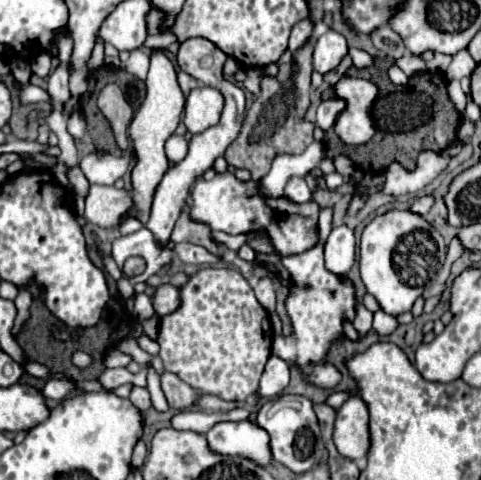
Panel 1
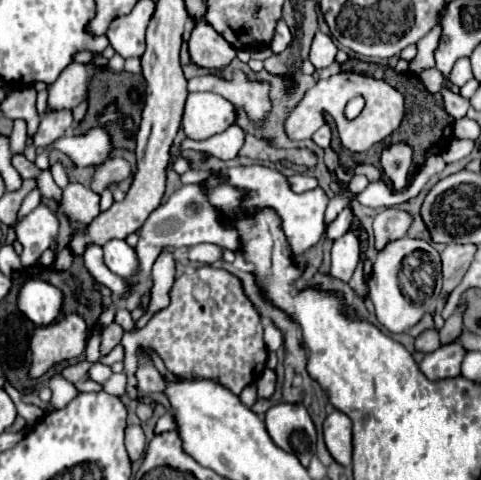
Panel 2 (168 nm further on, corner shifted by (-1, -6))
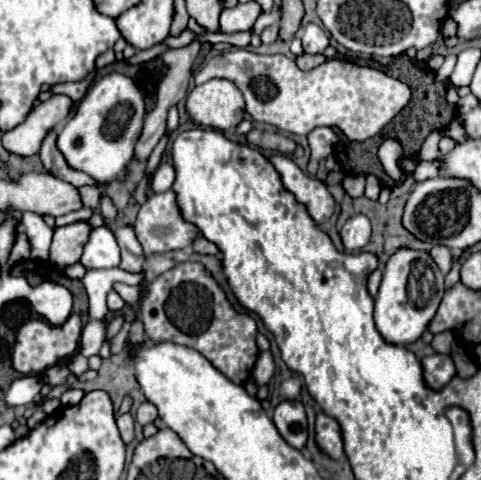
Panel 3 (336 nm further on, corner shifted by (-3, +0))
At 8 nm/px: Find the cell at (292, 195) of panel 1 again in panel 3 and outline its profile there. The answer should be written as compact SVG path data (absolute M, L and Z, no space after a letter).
M315 128L313 132L309 132L307 140L309 140L309 148L311 148L307 172L315 174L319 162L333 152L333 144L337 142L337 134L331 128Z

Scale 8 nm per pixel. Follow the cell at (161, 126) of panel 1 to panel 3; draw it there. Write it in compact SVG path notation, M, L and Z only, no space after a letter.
M77 222L57 228L49 248L49 260L59 268L75 264L81 258L81 248L85 246L89 232L91 226L87 222Z

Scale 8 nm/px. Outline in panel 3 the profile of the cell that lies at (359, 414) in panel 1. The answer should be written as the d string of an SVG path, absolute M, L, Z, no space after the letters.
M323 412L317 414L315 420L315 442L323 454L327 454L331 460L339 460L343 456L343 444L341 444L341 428Z

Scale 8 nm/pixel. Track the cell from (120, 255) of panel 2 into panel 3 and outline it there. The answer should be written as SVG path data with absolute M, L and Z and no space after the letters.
M95 228L89 234L79 262L85 268L115 268L119 266L119 246L115 236L105 228Z

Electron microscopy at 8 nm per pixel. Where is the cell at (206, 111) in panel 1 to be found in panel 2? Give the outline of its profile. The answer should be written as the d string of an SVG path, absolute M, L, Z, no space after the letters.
M191 92L185 102L183 130L191 140L207 140L235 122L235 106L215 92Z

